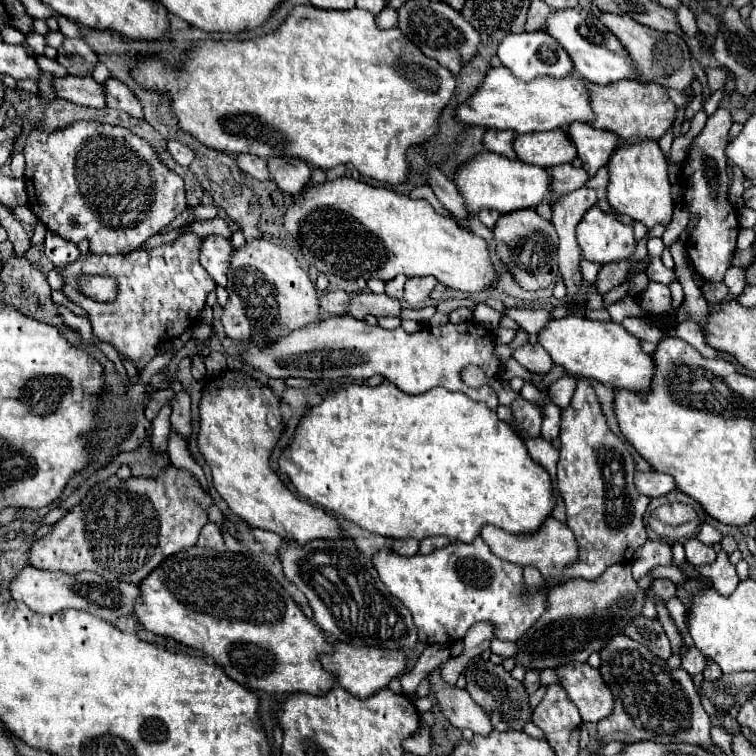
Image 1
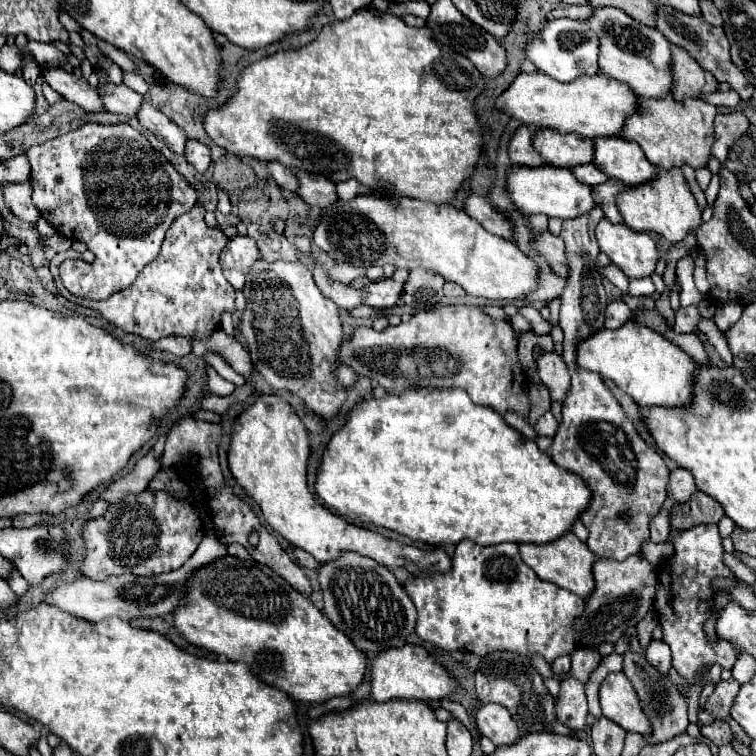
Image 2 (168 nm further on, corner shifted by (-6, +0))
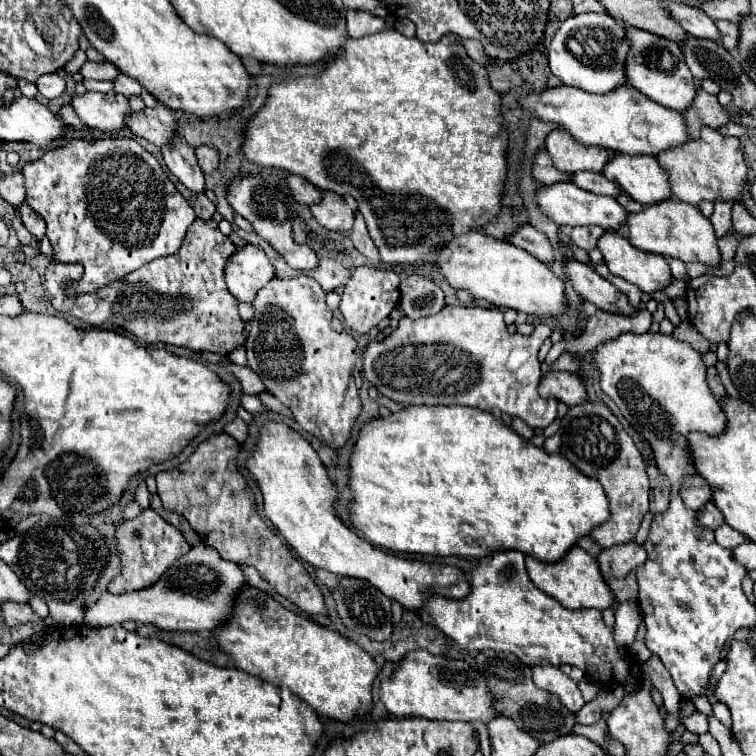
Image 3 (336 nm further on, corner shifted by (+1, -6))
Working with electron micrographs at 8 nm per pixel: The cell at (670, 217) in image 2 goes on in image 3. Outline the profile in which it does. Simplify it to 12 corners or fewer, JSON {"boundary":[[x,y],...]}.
{"boundary":[[662,200],[628,214],[628,240],[682,262],[720,264],[698,206]]}

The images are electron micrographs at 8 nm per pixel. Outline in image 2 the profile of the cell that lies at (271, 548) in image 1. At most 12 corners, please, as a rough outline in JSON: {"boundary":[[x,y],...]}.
{"boundary":[[295,548],[295,560],[309,570],[319,570],[317,562],[309,552]]}

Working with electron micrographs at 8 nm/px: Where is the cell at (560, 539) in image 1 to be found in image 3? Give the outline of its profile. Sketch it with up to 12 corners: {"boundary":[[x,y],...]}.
{"boundary":[[570,548],[546,564],[526,556],[530,580],[562,606],[612,608],[594,556]]}

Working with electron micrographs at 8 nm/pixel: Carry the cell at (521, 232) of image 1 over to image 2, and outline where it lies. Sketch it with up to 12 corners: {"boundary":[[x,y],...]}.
{"boundary":[[551,232],[537,234],[535,248],[557,276],[569,274],[565,244]]}

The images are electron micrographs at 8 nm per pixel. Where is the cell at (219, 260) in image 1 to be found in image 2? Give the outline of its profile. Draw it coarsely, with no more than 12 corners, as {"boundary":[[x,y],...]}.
{"boundary":[[235,236],[221,252],[225,278],[243,290],[245,274],[261,258],[257,242]]}

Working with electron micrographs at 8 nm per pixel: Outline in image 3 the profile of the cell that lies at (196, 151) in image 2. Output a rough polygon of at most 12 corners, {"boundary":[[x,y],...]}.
{"boundary":[[198,146],[196,158],[204,174],[218,166],[214,148]]}

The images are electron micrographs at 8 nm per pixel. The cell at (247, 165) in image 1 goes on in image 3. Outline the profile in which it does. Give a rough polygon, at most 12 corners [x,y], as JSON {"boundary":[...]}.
{"boundary":[[288,176],[296,202],[314,204],[322,194],[302,176]]}

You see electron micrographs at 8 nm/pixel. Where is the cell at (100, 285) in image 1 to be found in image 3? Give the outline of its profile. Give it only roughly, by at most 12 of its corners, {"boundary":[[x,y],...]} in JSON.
{"boundary":[[132,138],[24,164],[66,285],[174,254],[196,218]]}

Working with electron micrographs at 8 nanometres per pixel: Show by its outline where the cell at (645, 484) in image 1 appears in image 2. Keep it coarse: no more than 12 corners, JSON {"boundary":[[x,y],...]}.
{"boundary":[[677,468],[669,478],[669,494],[687,502],[697,492],[693,474]]}

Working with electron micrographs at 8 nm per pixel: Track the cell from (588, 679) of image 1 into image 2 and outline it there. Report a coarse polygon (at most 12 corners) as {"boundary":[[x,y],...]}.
{"boundary":[[623,672],[599,688],[603,716],[627,732],[651,734],[637,692]]}

